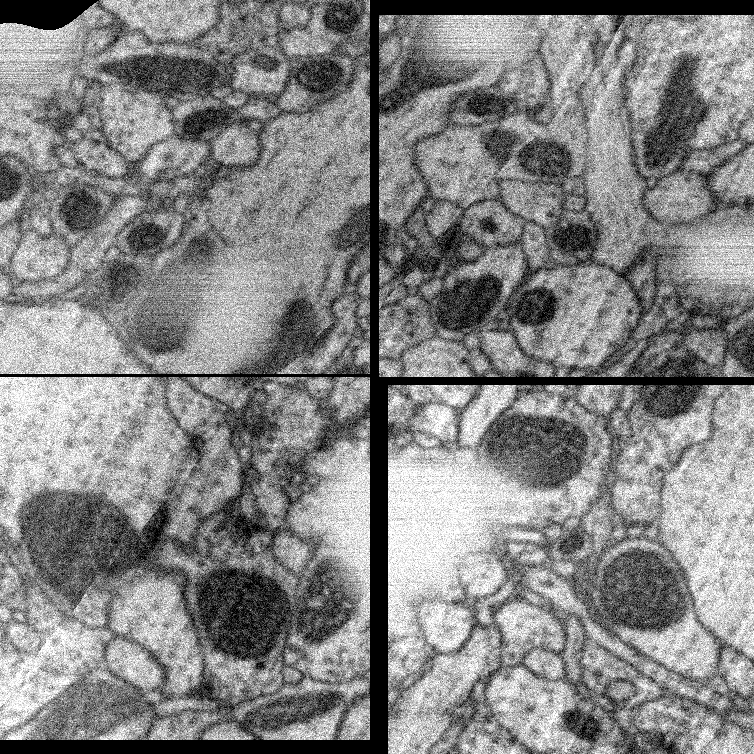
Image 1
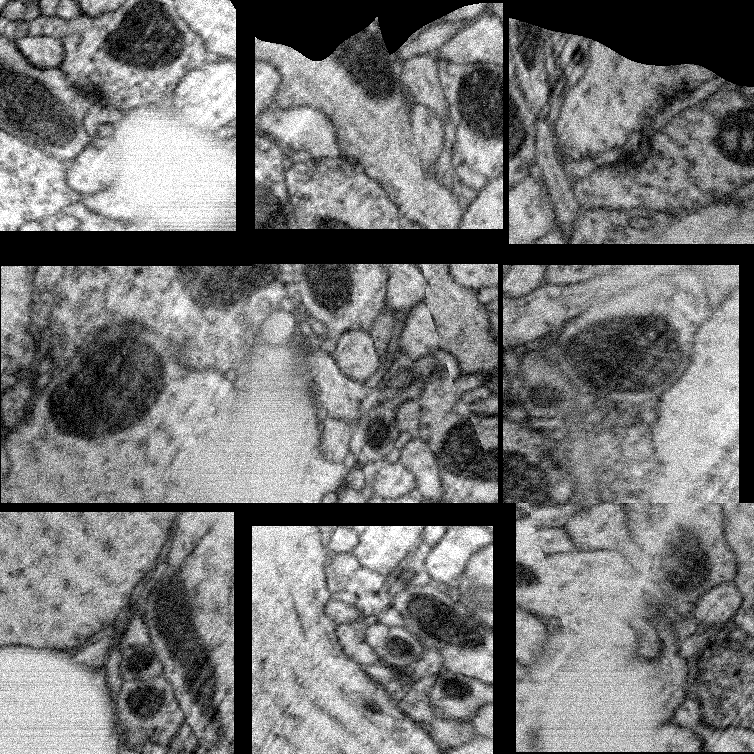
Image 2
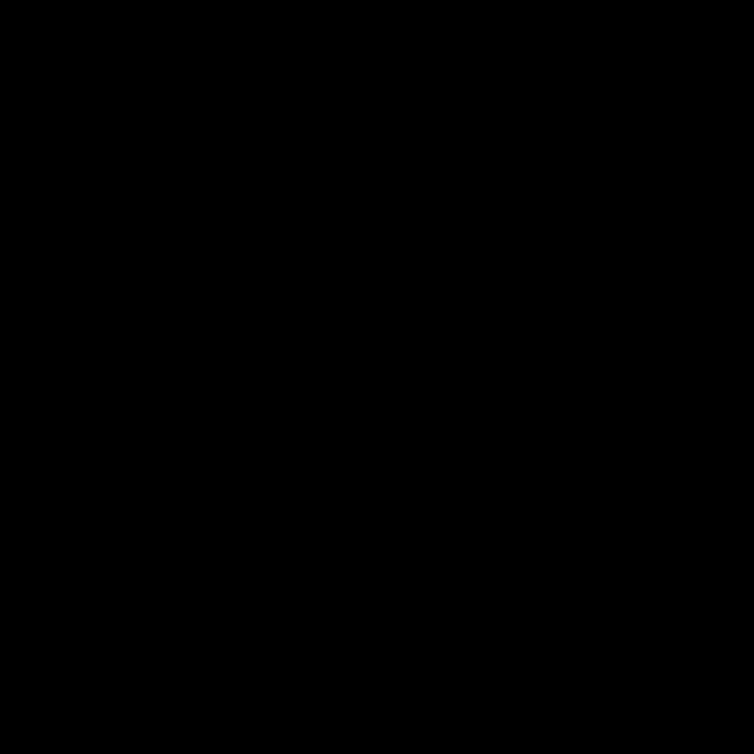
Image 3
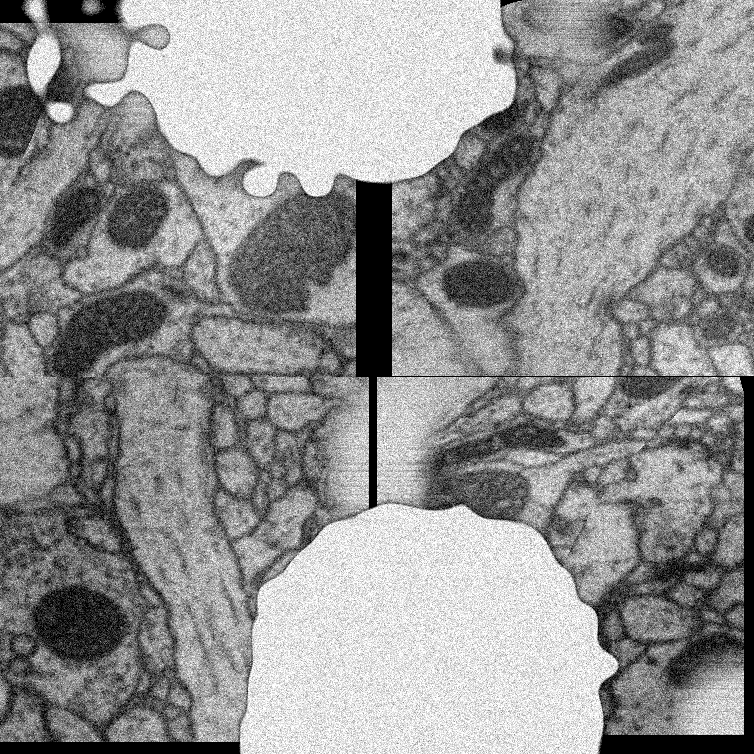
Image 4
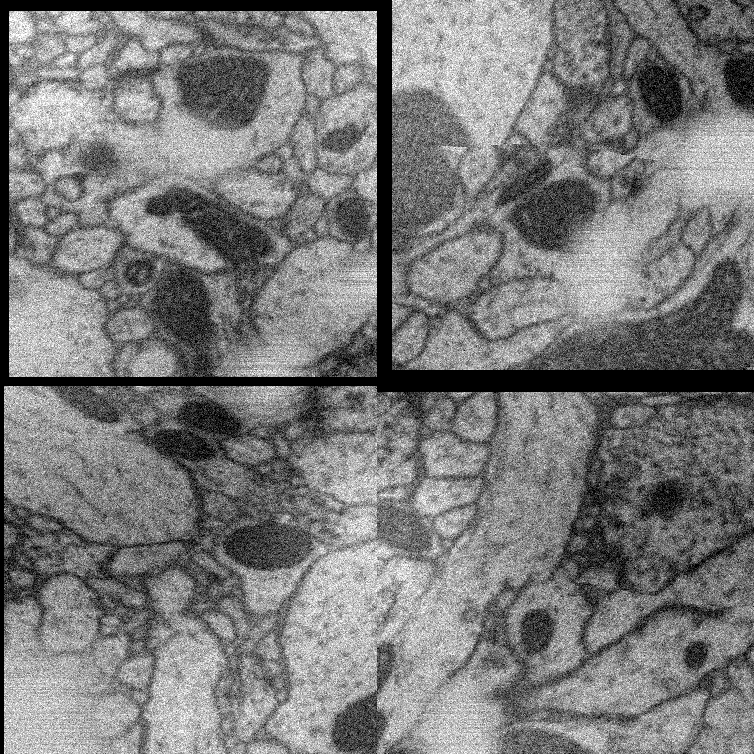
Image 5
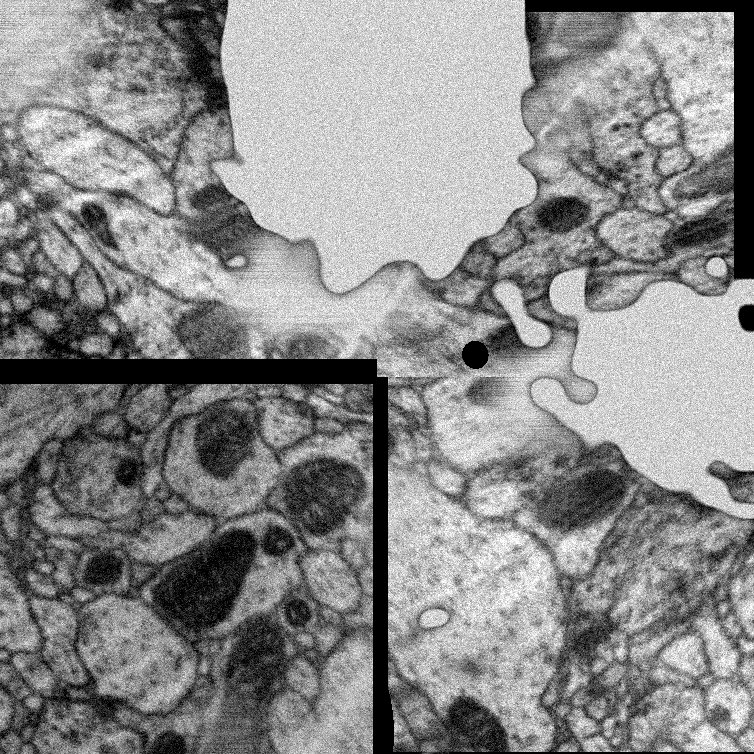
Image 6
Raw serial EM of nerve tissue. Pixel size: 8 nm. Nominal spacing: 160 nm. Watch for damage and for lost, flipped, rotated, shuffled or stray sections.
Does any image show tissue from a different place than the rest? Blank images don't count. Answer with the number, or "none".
none

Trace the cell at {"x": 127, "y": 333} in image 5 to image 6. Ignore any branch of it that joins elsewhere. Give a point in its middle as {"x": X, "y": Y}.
{"x": 301, "y": 676}

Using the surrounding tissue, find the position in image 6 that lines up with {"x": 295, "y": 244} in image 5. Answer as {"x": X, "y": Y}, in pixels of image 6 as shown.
{"x": 173, "y": 591}

